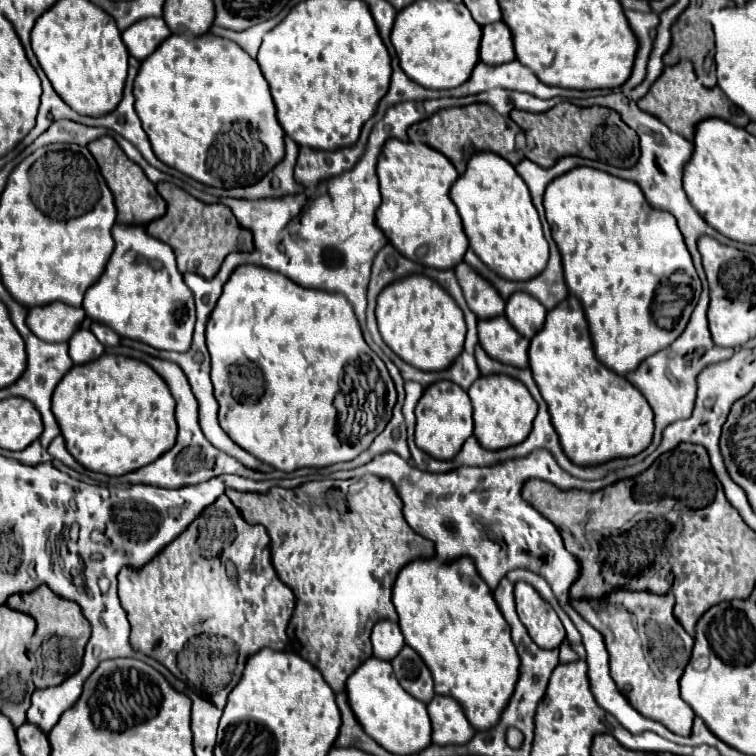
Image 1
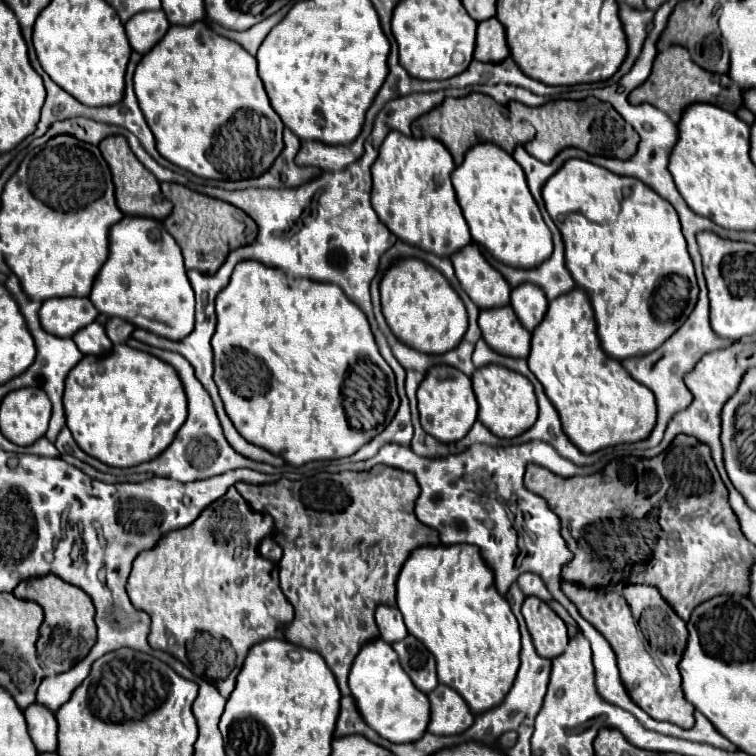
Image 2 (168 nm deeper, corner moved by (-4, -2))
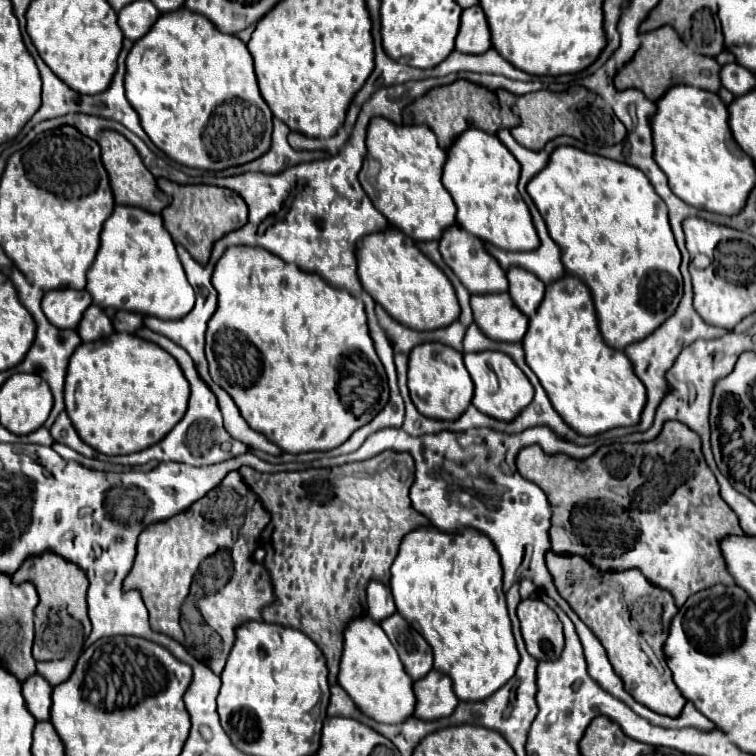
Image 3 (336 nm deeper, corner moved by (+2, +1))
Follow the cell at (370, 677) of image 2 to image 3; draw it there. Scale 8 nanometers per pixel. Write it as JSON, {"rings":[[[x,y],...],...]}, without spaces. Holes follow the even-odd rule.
{"rings":[[[370,616],[354,618],[346,624],[338,684],[348,692],[348,696],[356,702],[356,706],[376,722],[400,724],[410,714],[414,714],[416,702],[412,692],[414,682],[406,674],[398,658],[398,652],[388,640],[386,632]]]}

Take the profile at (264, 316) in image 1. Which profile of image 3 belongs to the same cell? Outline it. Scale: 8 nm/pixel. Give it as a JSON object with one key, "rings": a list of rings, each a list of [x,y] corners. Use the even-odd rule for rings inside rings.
{"rings":[[[230,246],[216,264],[212,284],[218,290],[218,310],[206,330],[210,376],[232,396],[244,420],[284,452],[332,450],[386,406],[388,380],[368,334],[362,300],[330,286],[318,274],[304,272],[254,246]],[[332,364],[338,368],[336,380],[330,380],[322,370],[332,370]]]}

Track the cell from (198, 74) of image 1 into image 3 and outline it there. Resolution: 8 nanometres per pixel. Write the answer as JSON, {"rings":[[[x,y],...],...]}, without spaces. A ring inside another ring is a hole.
{"rings":[[[188,8],[166,12],[126,58],[126,98],[140,116],[144,132],[172,160],[202,170],[224,170],[260,158],[270,148],[272,112],[260,96],[252,56],[244,42],[220,32],[206,16]]]}

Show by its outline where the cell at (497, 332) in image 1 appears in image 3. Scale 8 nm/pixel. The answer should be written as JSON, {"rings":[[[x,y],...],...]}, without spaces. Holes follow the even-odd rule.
{"rings":[[[508,292],[476,294],[470,298],[474,322],[492,340],[520,342],[528,330],[528,316],[512,302]]]}

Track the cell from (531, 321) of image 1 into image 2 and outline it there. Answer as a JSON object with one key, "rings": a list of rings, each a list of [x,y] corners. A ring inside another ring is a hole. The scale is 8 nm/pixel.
{"rings":[[[524,283],[512,289],[510,293],[510,305],[520,319],[520,323],[528,329],[534,331],[536,325],[544,319],[544,313],[548,309],[548,299],[544,291],[532,283]]]}

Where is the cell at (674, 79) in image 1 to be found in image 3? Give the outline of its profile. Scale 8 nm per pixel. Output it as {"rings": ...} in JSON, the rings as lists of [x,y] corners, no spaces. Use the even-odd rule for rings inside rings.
{"rings":[[[662,26],[652,32],[640,34],[640,48],[628,60],[622,68],[618,68],[614,76],[614,86],[618,90],[626,88],[638,88],[642,90],[652,102],[656,102],[670,86],[674,84],[688,84],[688,86],[698,86],[708,92],[718,92],[720,84],[720,64],[714,58],[706,58],[700,54],[694,54],[686,48],[686,44],[680,40],[676,30],[672,26]]]}

